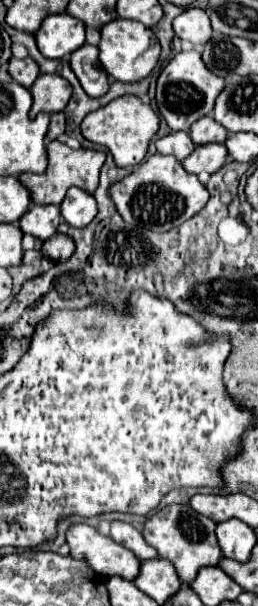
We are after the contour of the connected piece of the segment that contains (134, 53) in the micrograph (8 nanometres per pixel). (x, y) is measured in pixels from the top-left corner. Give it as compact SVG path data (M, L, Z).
M114 19L110 23L106 23L100 29L100 43L98 43L98 59L102 69L114 77L116 81L124 81L124 83L134 83L134 81L142 81L144 77L150 75L150 71L154 69L154 65L158 63L160 57L160 43L156 39L156 35L152 33L152 29L144 27L138 21L128 21L128 19Z

